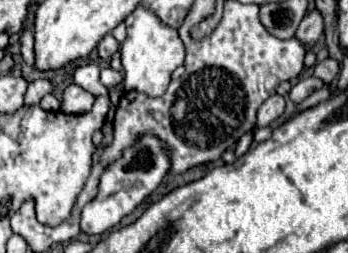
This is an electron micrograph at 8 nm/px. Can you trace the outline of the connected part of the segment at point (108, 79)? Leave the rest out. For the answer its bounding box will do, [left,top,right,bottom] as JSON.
[101,68,123,120]

